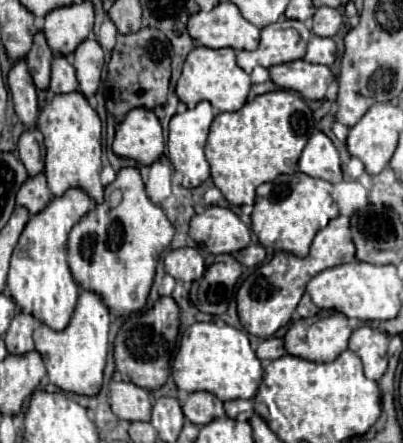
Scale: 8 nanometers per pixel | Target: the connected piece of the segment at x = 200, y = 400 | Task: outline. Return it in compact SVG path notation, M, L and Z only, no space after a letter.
M192 392L188 402L182 406L184 416L196 424L204 426L214 420L214 408L216 408L216 396L210 392Z

